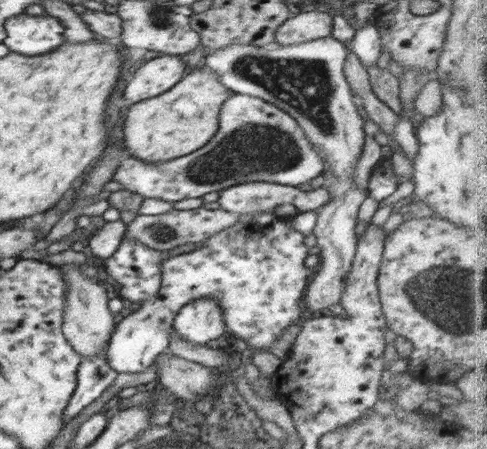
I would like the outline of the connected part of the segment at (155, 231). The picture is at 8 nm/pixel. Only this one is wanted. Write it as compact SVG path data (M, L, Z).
M204 207L190 210L173 209L168 213L162 213L160 215L138 214L126 226L124 239L136 240L137 243L144 244L148 248L166 252L186 242L201 243L201 241L220 233L223 229L235 225L239 221L240 216L241 214L239 213L229 212L221 207L216 210L210 210Z

